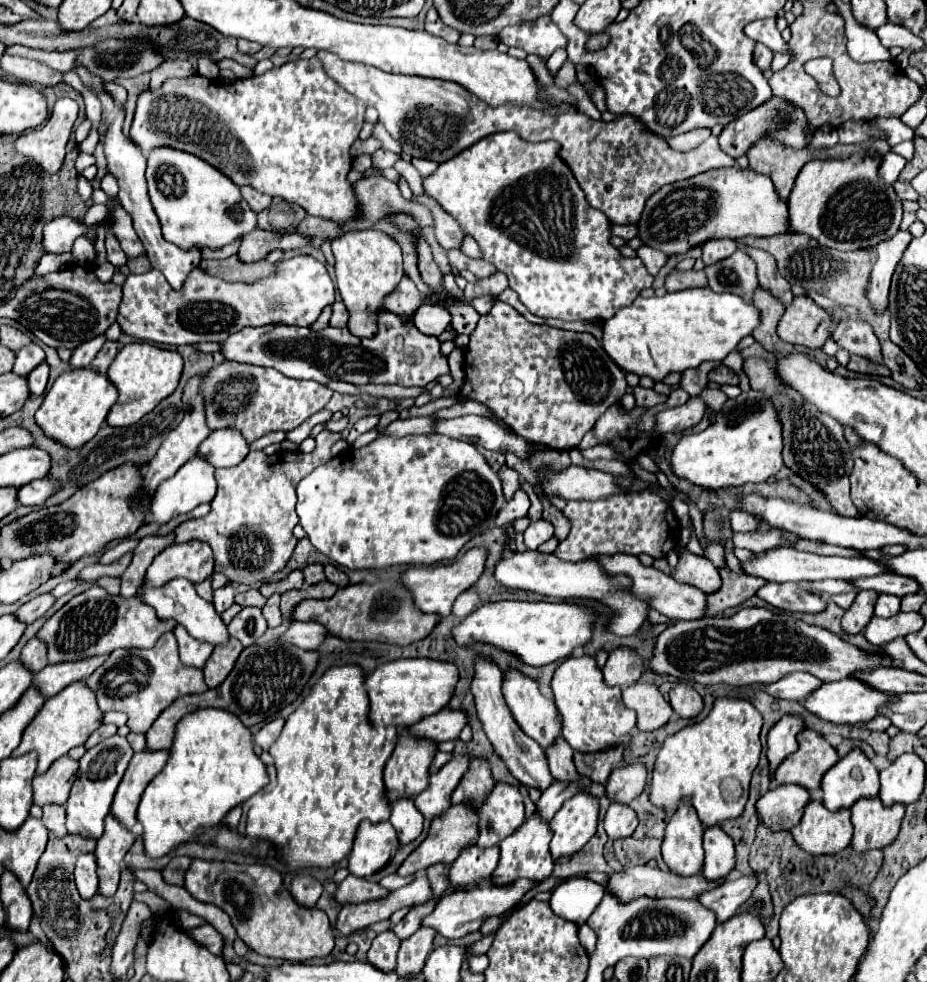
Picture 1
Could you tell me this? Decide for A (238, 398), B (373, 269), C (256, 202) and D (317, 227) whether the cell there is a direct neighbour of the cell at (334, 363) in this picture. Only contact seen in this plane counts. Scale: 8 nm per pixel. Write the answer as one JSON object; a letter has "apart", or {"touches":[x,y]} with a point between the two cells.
{"A":{"touches":[276,370]},"B":{"touches":[366,336]},"C":"apart","D":"apart"}

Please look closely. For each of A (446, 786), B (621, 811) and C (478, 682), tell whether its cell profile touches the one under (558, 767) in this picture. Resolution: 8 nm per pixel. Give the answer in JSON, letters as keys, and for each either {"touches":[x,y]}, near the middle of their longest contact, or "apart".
{"A":"apart","B":"apart","C":{"touches":[548,764]}}

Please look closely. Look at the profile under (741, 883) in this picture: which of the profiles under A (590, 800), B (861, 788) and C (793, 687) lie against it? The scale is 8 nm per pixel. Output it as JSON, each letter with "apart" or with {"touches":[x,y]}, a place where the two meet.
{"A":"apart","B":"apart","C":"apart"}

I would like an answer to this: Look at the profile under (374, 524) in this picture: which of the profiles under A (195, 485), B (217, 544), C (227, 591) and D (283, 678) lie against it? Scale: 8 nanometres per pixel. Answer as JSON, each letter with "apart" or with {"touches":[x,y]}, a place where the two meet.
{"A":"apart","B":{"touches":[299,483]},"C":"apart","D":"apart"}

